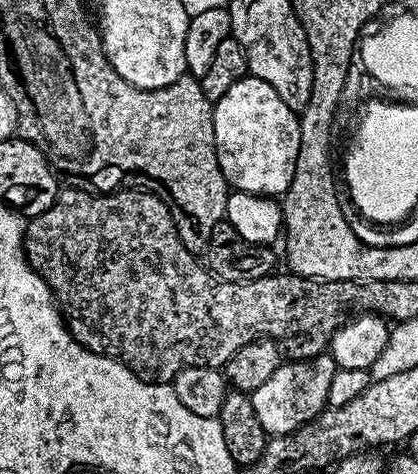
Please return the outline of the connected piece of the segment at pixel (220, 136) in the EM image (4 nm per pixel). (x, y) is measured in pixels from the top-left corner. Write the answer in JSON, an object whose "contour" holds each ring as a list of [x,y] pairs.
{"contour":[[[252,76],[240,78],[238,82],[231,84],[231,89],[213,103],[213,127],[219,168],[234,191],[262,196],[284,195],[293,179],[299,156],[301,119],[298,111],[292,110],[290,106],[283,104],[283,100],[279,100],[279,92],[275,92],[271,84]]]}

